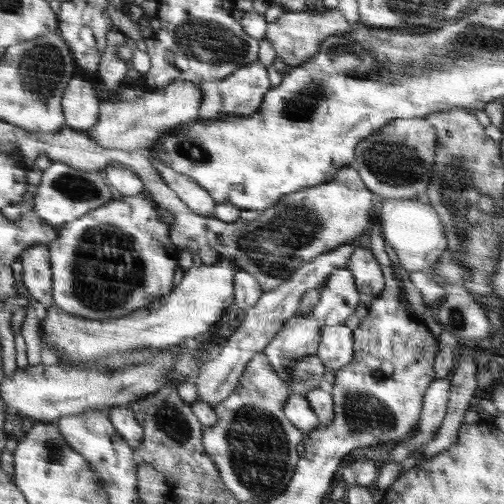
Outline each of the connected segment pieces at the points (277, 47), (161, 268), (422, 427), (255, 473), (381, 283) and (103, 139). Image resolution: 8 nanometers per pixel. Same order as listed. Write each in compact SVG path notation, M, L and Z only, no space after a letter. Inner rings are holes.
M327 9L322 14L312 12L287 12L282 13L278 19L268 22L267 34L268 42L272 44L277 59L281 59L287 64L287 68L296 68L302 62L308 62L314 58L320 50L320 44L336 34L346 34L352 32L360 24L350 24L338 9Z
M140 194L138 196L120 196L117 195L116 200L108 205L101 207L102 210L94 210L87 213L85 217L78 218L77 221L70 222L63 229L58 230L57 237L47 244L49 253L52 255L52 271L53 271L53 306L70 313L83 317L84 319L105 321L117 319L118 317L128 316L130 313L136 312L138 309L147 309L158 298L168 295L174 288L174 274L178 267L178 256L180 250L172 242L168 236L167 225L159 220L156 204L152 202L152 198Z
M447 376L440 379L434 379L426 390L422 402L422 412L419 424L416 430L402 440L402 444L397 445L390 454L387 455L389 462L401 462L414 449L420 445L426 445L426 442L432 440L432 437L438 433L444 417L448 412L448 402L450 396L450 378Z
M261 351L256 353L246 364L240 382L232 394L222 402L213 405L218 421L203 430L202 444L206 453L212 458L222 481L239 503L263 503L282 494L288 488L295 473L300 454L298 444L306 440L306 434L293 426L284 415L284 405L291 391L284 386L280 376L274 370L267 356Z
M356 247L350 258L351 274L360 302L368 306L384 291L386 282L382 267L370 247Z
M174 79L166 86L146 90L134 100L106 102L101 105L101 114L93 128L84 130L90 137L105 148L146 151L152 149L157 141L174 131L181 124L189 124L198 115L202 92L198 85L182 79Z

